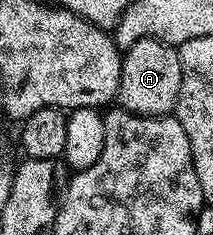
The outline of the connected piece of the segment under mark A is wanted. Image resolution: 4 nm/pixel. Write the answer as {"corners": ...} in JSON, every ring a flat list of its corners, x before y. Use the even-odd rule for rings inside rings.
{"corners":[[155,38,136,40,122,55,117,105,129,114,143,114,149,118,169,115,180,92,180,56,175,47]]}

